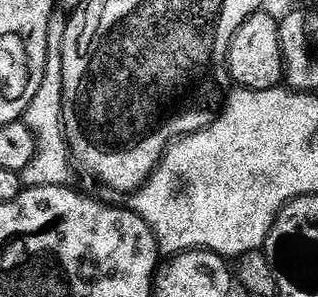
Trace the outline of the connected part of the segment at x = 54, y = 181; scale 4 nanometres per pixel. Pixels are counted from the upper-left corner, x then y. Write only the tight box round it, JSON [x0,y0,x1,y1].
[21,58,73,187]

